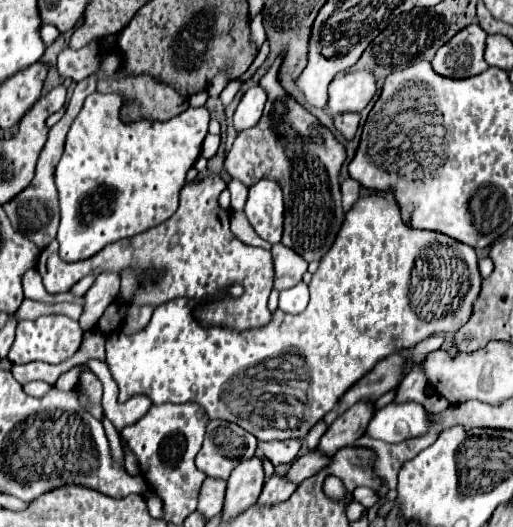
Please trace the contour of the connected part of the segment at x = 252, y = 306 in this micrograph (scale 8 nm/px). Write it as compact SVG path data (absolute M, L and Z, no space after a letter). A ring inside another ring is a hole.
M218 176L186 184L180 190L180 206L172 218L168 218L160 226L146 230L144 234L136 234L134 238L124 238L122 242L104 246L98 254L82 262L62 262L58 256L56 240L50 242L50 246L42 250L36 266L46 290L50 294L68 292L80 278L88 274L122 274L126 268L132 268L138 278L134 294L130 296L130 300L116 300L114 304L110 304L98 321L97 329L106 336L122 328L122 320L132 306L156 308L180 296L198 300L198 304L194 306L194 318L202 326L230 326L232 330L240 332L266 326L272 318L268 310L268 296L272 292L274 276L272 256L262 248L244 244L232 234L230 210L224 210L218 204L218 196L224 188L226 182ZM232 282L244 286L244 294L240 298L232 298L228 292L222 292Z

